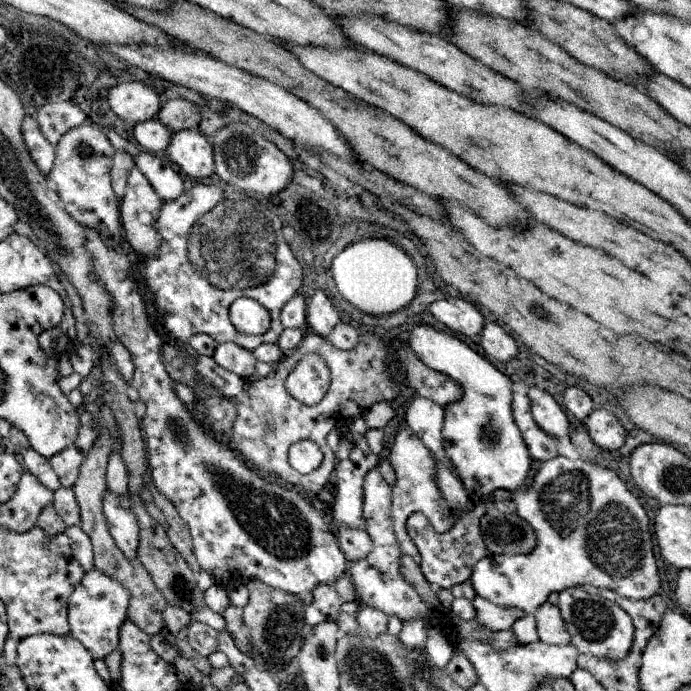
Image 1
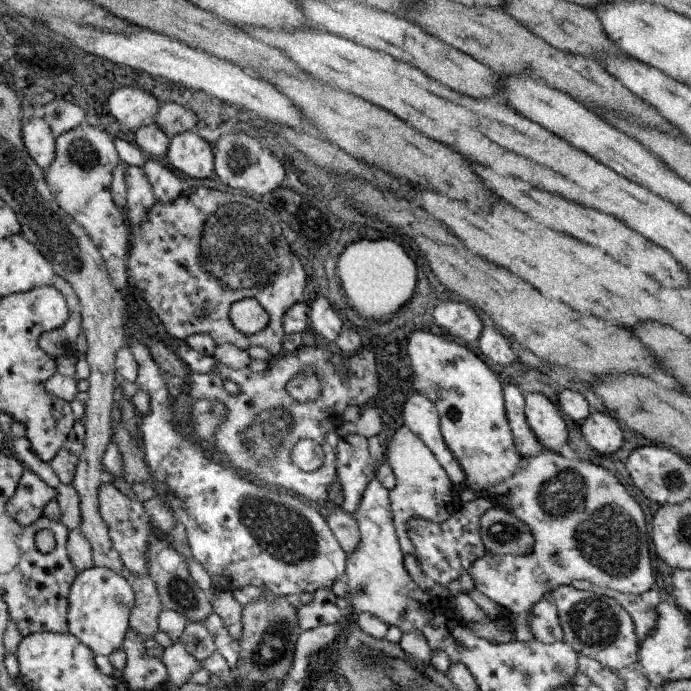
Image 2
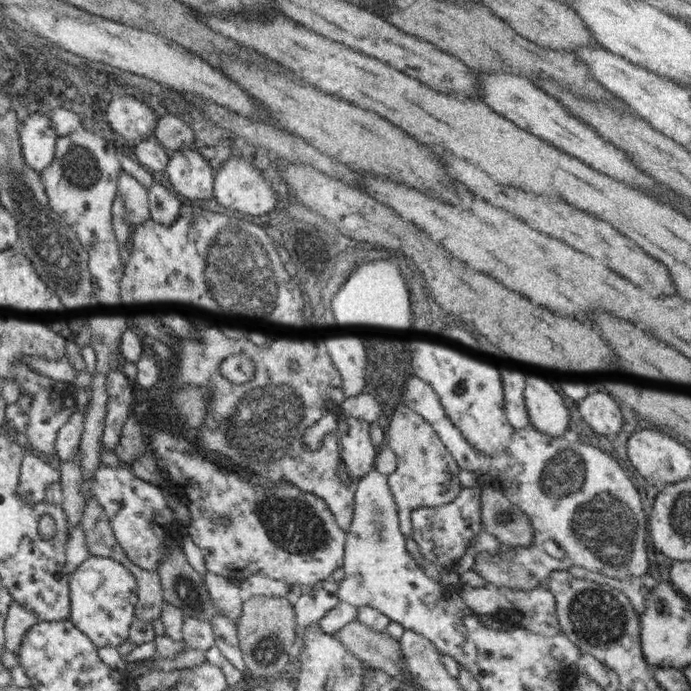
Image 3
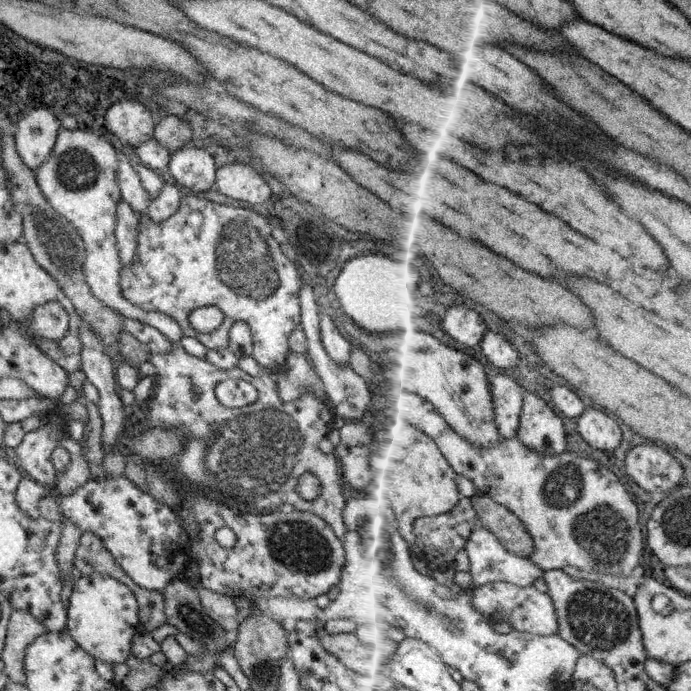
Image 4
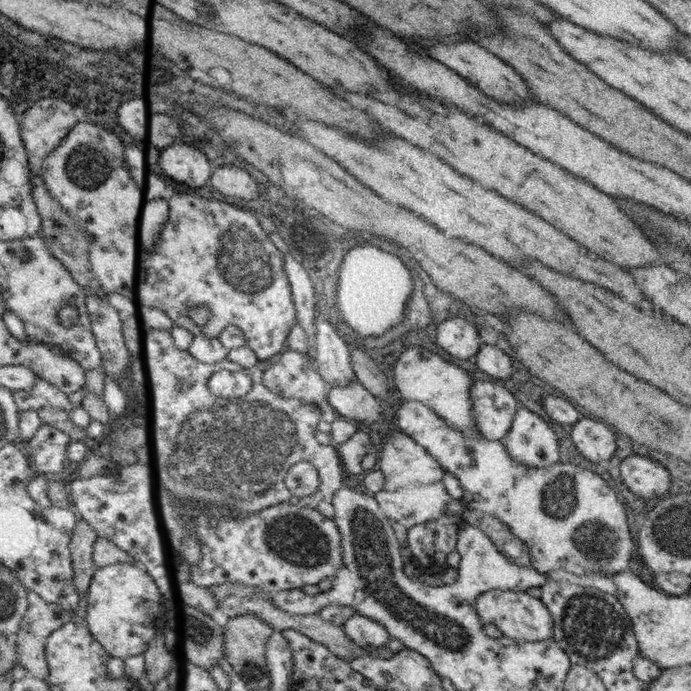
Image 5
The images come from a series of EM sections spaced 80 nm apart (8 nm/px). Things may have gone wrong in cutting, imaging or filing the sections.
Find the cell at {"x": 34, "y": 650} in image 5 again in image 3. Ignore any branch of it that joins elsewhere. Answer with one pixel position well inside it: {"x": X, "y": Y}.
{"x": 20, "y": 619}

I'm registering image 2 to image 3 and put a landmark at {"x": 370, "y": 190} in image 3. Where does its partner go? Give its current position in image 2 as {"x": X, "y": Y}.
{"x": 372, "y": 175}

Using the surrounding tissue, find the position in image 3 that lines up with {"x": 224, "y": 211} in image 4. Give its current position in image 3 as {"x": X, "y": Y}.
{"x": 222, "y": 225}

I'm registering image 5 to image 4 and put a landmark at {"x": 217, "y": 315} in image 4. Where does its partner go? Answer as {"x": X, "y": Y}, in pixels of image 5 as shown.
{"x": 209, "y": 308}

